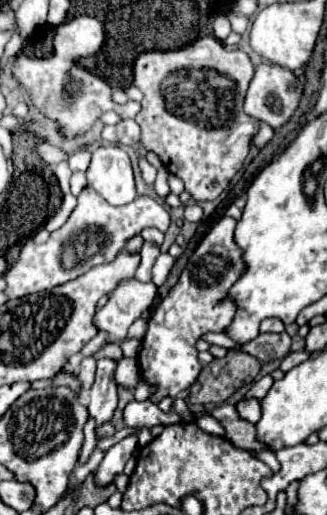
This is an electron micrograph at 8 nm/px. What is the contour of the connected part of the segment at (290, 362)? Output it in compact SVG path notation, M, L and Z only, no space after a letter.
M301 350L301 352L289 352L289 354L281 360L281 366L279 366L279 368L281 368L283 372L289 372L291 368L295 368L297 364L301 364L301 362L307 360L307 358L309 358L309 354L303 352L303 350Z

